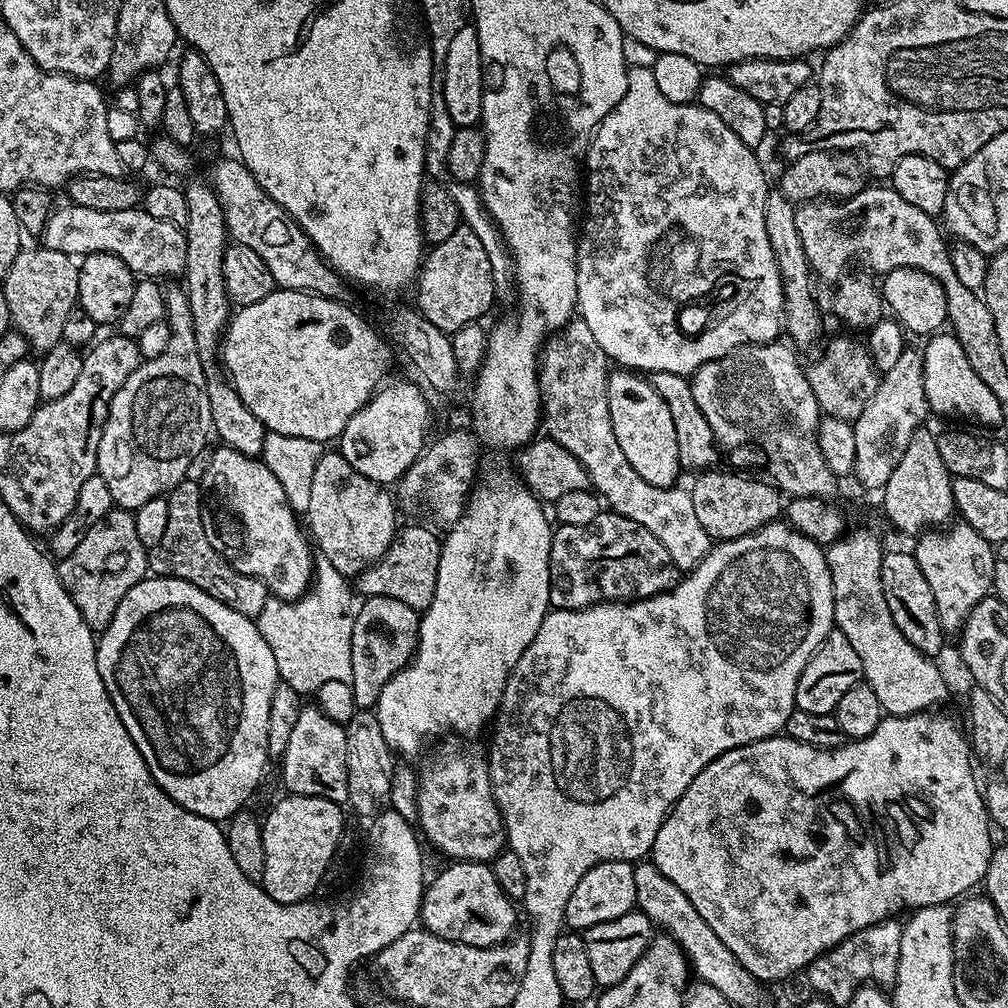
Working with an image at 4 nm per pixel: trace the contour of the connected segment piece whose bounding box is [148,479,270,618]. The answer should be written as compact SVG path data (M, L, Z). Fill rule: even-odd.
M183 479L167 493L170 510L166 513L166 530L162 533L162 542L148 549L149 573L190 582L198 586L198 590L210 594L210 598L218 598L218 602L238 610L238 614L258 617L270 598L268 588L258 578L238 571L231 559L212 545L204 525L204 496L200 490L199 483Z

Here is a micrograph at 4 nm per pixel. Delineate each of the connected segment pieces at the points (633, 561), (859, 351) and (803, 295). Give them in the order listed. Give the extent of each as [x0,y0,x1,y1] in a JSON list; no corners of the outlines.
[[549,510,678,608],[806,338,880,422],[764,190,820,344]]

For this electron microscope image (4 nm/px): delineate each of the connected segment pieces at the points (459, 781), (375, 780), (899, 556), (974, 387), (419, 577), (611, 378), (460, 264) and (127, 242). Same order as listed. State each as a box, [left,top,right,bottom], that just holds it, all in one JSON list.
[[416,744,506,862],[345,709,395,818],[882,550,946,657],[922,334,1002,425],[354,524,442,610],[608,370,682,487],[415,226,498,334],[42,202,188,278]]

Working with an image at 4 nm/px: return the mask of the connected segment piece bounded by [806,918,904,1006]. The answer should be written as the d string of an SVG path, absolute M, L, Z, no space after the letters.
M899 919L883 920L874 926L866 926L866 930L858 930L858 934L846 938L828 952L823 952L806 969L813 993L823 996L833 1006L847 1006L859 988L895 984L903 929L904 925Z

